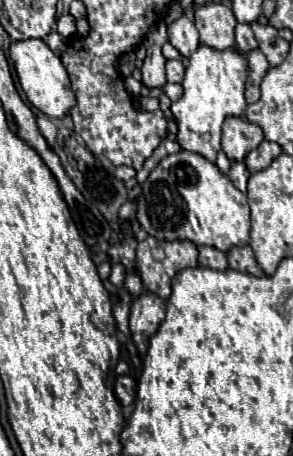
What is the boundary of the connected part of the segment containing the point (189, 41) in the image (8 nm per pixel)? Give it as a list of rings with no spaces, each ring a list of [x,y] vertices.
[[[180,17],[172,25],[168,25],[168,41],[184,55],[190,57],[194,49],[198,49],[198,29],[188,17]]]

